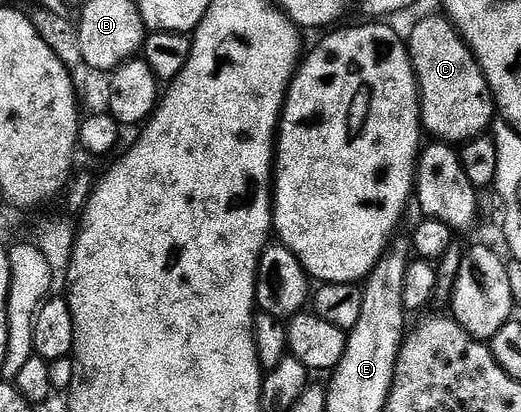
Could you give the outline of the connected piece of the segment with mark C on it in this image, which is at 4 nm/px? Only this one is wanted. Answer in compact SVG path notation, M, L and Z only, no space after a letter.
M447 17L424 18L413 28L412 35L407 35L406 41L416 73L416 85L420 88L420 121L423 129L427 133L429 130L433 139L449 144L463 144L472 138L481 137L494 121L494 99L486 76L460 31Z

